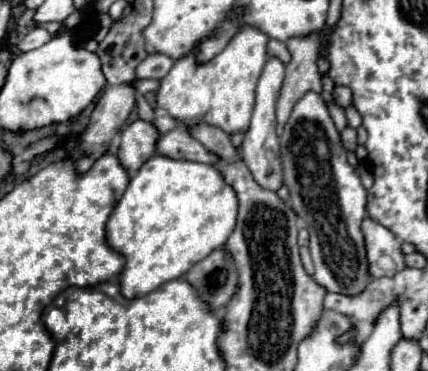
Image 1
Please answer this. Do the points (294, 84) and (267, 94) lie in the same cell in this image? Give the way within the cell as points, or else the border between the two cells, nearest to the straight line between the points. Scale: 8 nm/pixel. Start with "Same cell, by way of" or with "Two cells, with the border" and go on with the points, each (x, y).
Two cells, with the border (280, 136), (278, 136), (278, 131), (276, 130), (276, 104), (285, 78), (286, 66)

